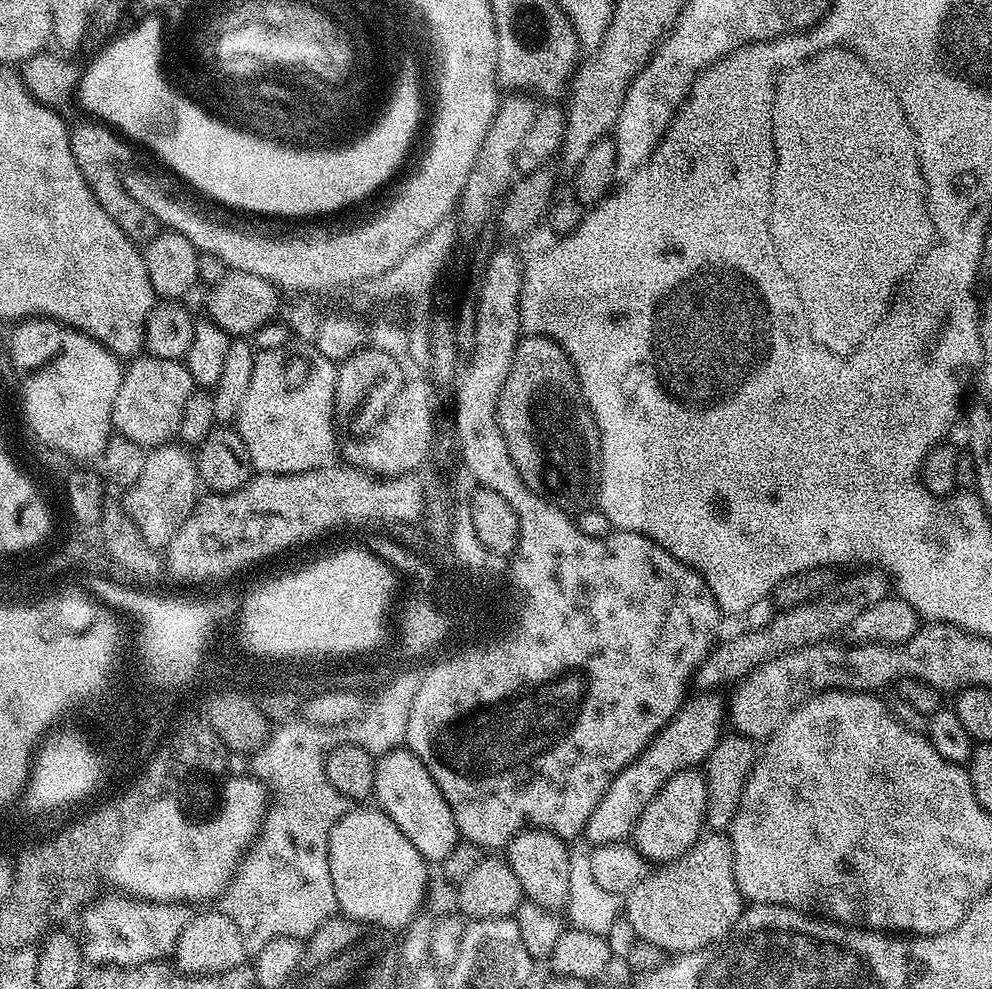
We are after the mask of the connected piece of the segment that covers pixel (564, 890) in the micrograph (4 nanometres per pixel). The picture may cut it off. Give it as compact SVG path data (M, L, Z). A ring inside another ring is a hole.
M525 828L508 843L506 859L510 870L514 870L518 877L518 886L522 886L525 901L549 910L565 907L567 894L570 893L570 868L574 863L568 848L562 837L541 828Z

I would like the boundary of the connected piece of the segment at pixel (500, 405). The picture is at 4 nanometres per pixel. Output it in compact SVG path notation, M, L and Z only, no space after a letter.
M531 334L525 335L521 339L520 345L516 347L514 362L510 362L510 374L506 374L506 382L502 382L502 390L498 394L496 417L498 426L502 430L502 438L506 438L506 450L510 450L510 458L514 462L514 466L518 466L518 474L522 474L522 482L526 482L526 486L530 486L530 490L534 490L534 494L546 498L551 504L556 504L565 510L587 508L597 499L600 491L600 431L596 425L596 419L588 409L588 404L584 401L580 383L576 380L576 367L570 362L566 350L562 350L562 346L558 346L556 340L552 340L548 336L533 336Z

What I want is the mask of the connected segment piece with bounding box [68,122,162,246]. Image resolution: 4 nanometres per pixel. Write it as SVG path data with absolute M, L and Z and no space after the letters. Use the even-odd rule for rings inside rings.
M103 122L88 123L92 124L80 124L71 129L68 141L74 154L74 162L78 162L78 170L82 170L86 186L90 186L94 198L98 198L98 206L102 206L102 210L106 210L106 214L110 214L110 218L118 222L126 238L130 238L137 246L146 246L162 231L160 223L156 221L154 214L150 214L150 210L146 210L146 206L142 206L142 202L130 198L124 185L124 177L119 170L117 172L114 165L104 162L108 156L122 155L125 141Z

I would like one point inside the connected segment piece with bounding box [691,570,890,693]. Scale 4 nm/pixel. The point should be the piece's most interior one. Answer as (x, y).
(818, 621)

